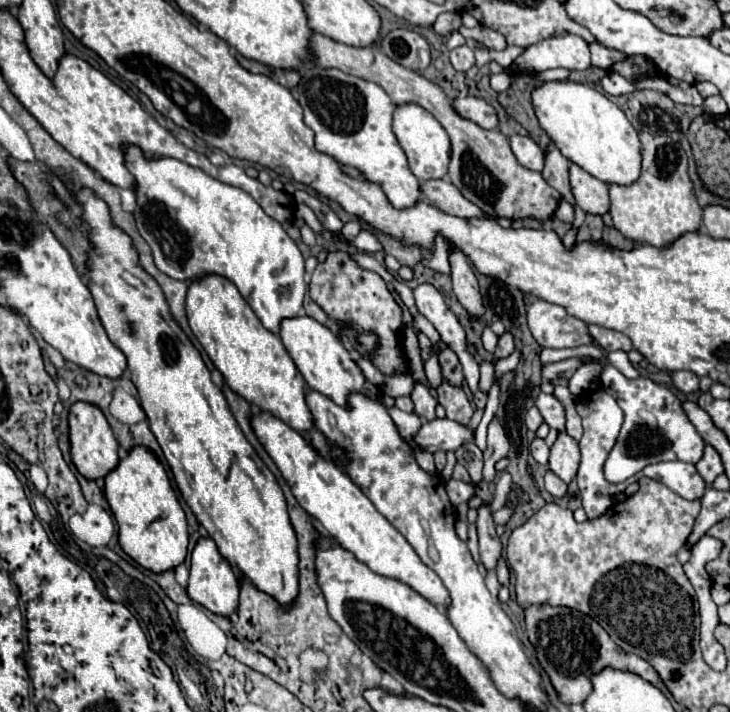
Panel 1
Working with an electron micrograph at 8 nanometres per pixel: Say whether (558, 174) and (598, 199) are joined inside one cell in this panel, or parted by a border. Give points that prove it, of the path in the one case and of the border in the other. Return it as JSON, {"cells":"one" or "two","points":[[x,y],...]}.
{"cells":"two","points":[[571,164],[569,170],[569,182],[575,199],[575,206]]}

